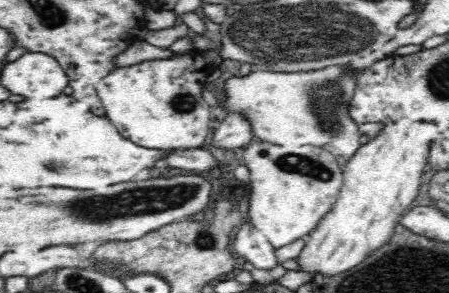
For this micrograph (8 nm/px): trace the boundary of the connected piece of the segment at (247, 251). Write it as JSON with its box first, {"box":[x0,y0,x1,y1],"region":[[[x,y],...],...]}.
{"box":[233,223,279,270],"region":[[[246,223],[235,230],[236,236],[233,242],[233,250],[251,262],[259,270],[273,270],[279,266],[276,248],[271,245],[261,231]]]}

